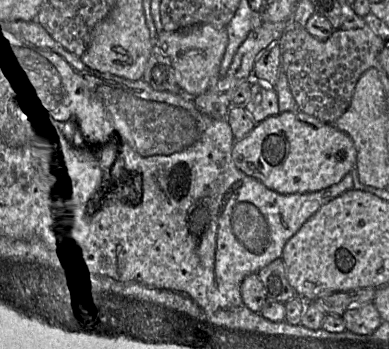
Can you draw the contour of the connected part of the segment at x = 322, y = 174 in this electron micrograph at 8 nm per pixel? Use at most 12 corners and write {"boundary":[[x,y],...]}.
{"boundary":[[304,112],[257,123],[236,167],[280,194],[339,183],[351,137]]}

